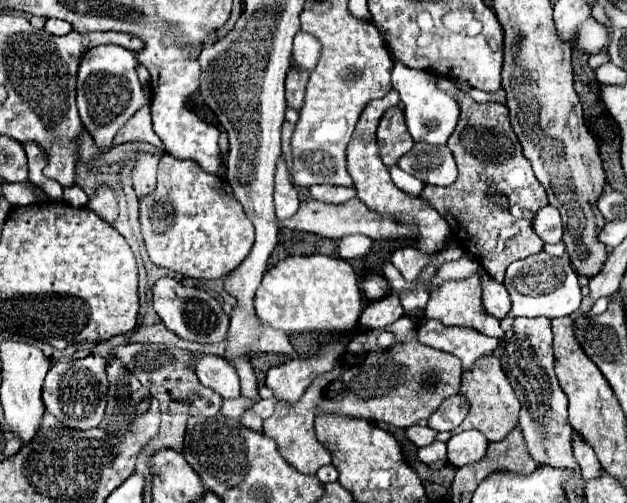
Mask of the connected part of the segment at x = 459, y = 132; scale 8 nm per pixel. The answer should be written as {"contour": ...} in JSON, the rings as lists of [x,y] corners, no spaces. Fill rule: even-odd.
{"contour":[[[458,94],[458,104],[462,114],[456,130],[448,140],[448,148],[452,150],[458,164],[458,180],[446,188],[424,186],[420,198],[424,198],[434,210],[438,210],[438,214],[450,224],[454,244],[458,244],[468,256],[474,256],[482,264],[482,268],[492,276],[494,282],[502,284],[506,268],[514,260],[528,258],[544,250],[544,242],[534,232],[534,216],[542,206],[548,204],[548,198],[546,190],[542,190],[540,182],[536,180],[530,162],[522,154],[522,146],[510,126],[508,108],[504,104],[494,102],[478,104],[466,94]]]}

